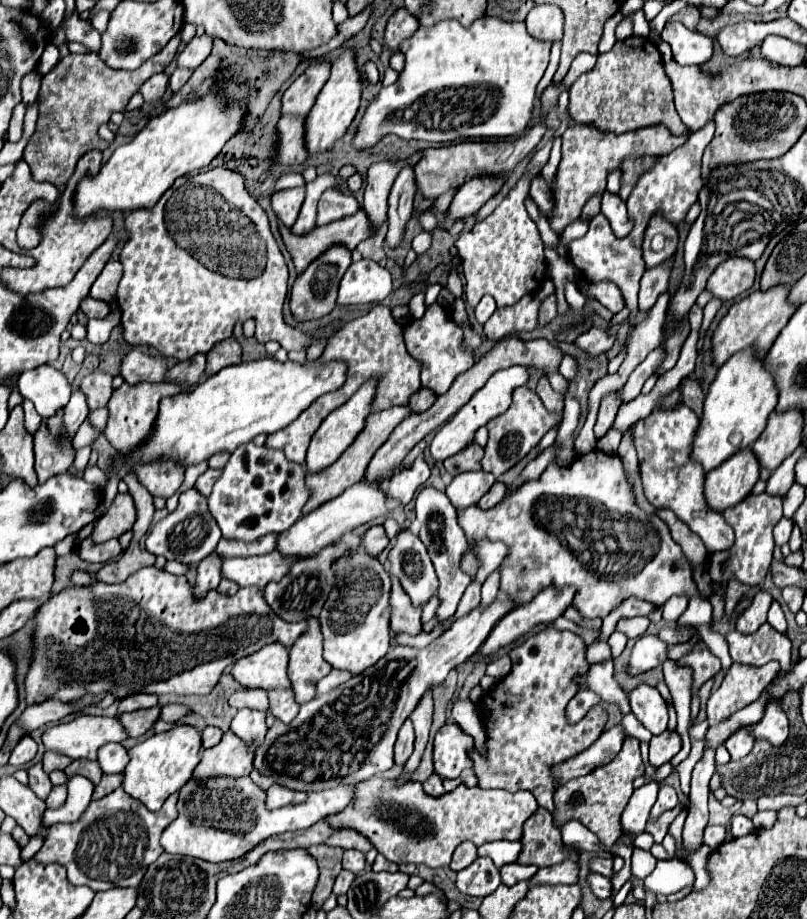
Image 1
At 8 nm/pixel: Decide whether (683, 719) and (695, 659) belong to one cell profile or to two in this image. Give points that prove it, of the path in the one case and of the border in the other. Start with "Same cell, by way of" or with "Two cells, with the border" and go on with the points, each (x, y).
Two cells, with the border (676, 662), (678, 666), (688, 667), (692, 671), (693, 682), (691, 685), (690, 724)

